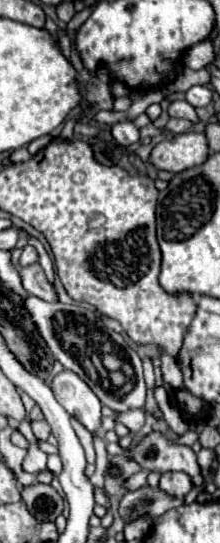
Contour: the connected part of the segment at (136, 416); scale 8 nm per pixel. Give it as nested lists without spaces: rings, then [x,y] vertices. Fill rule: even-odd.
[[[135,409],[135,411],[131,411],[129,415],[123,415],[123,413],[117,415],[115,421],[127,425],[127,427],[131,429],[131,435],[127,435],[127,437],[133,437],[133,435],[143,427],[143,423],[145,423],[145,413],[143,413],[141,409]]]

